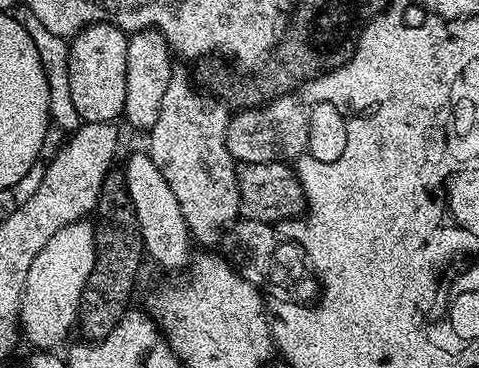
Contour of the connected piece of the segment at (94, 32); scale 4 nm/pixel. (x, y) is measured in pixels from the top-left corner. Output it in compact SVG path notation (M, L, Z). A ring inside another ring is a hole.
M110 22L87 25L69 42L68 87L72 91L72 103L82 123L114 123L123 116L128 75L129 36Z

